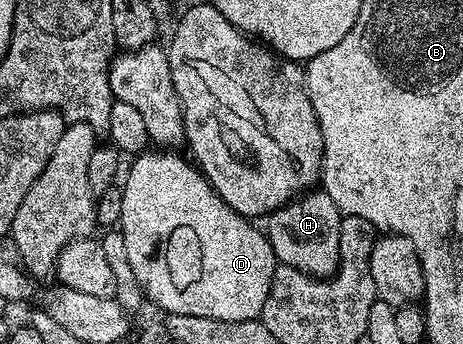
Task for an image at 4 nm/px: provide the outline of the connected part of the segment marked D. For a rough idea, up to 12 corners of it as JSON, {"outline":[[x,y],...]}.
{"outline":[[175,150],[121,184],[129,266],[164,313],[262,317],[273,246]]}

